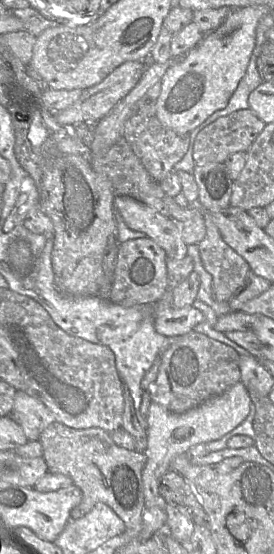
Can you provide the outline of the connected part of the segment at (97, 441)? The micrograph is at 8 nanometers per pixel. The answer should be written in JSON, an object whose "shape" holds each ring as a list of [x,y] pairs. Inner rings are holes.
{"shape":[[[59,422],[47,426],[40,434],[43,458],[48,470],[70,477],[82,491],[82,500],[70,512],[72,519],[89,513],[98,503],[109,506],[124,522],[126,532],[140,532],[146,509],[142,472],[146,455],[117,446],[110,433],[101,428],[73,429]]]}

